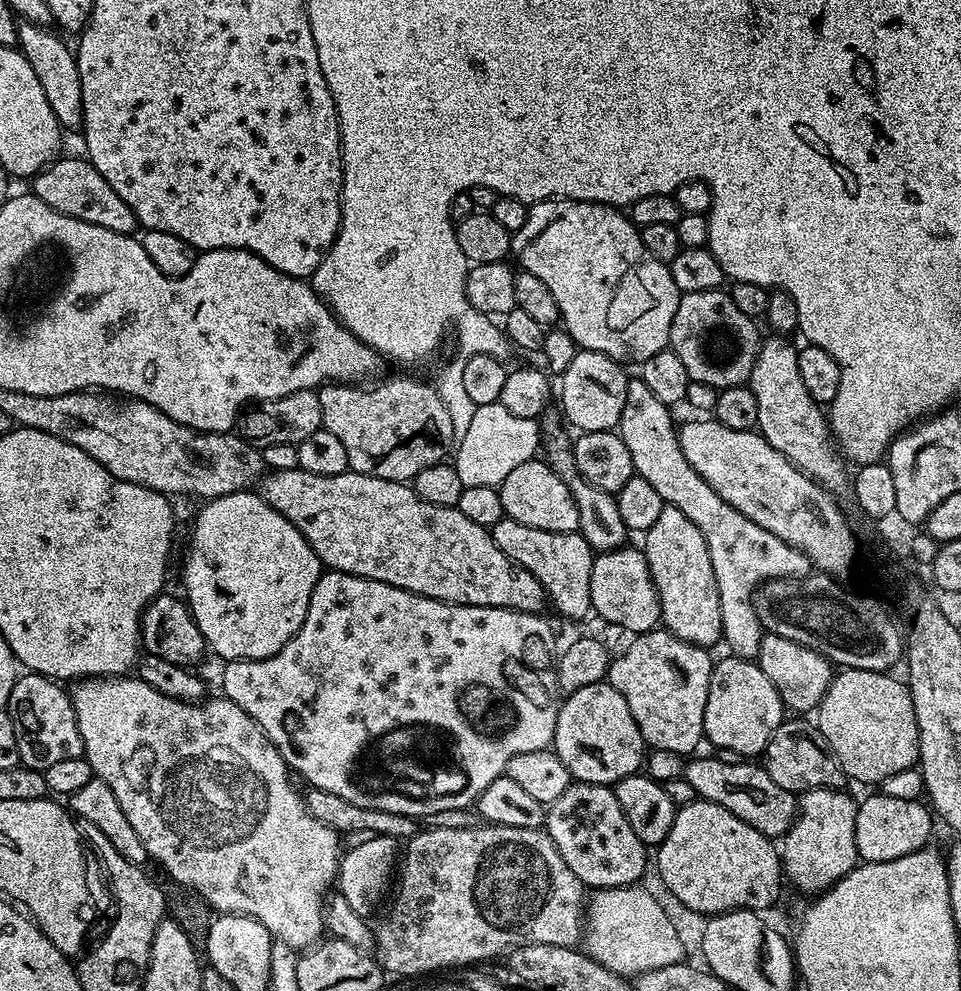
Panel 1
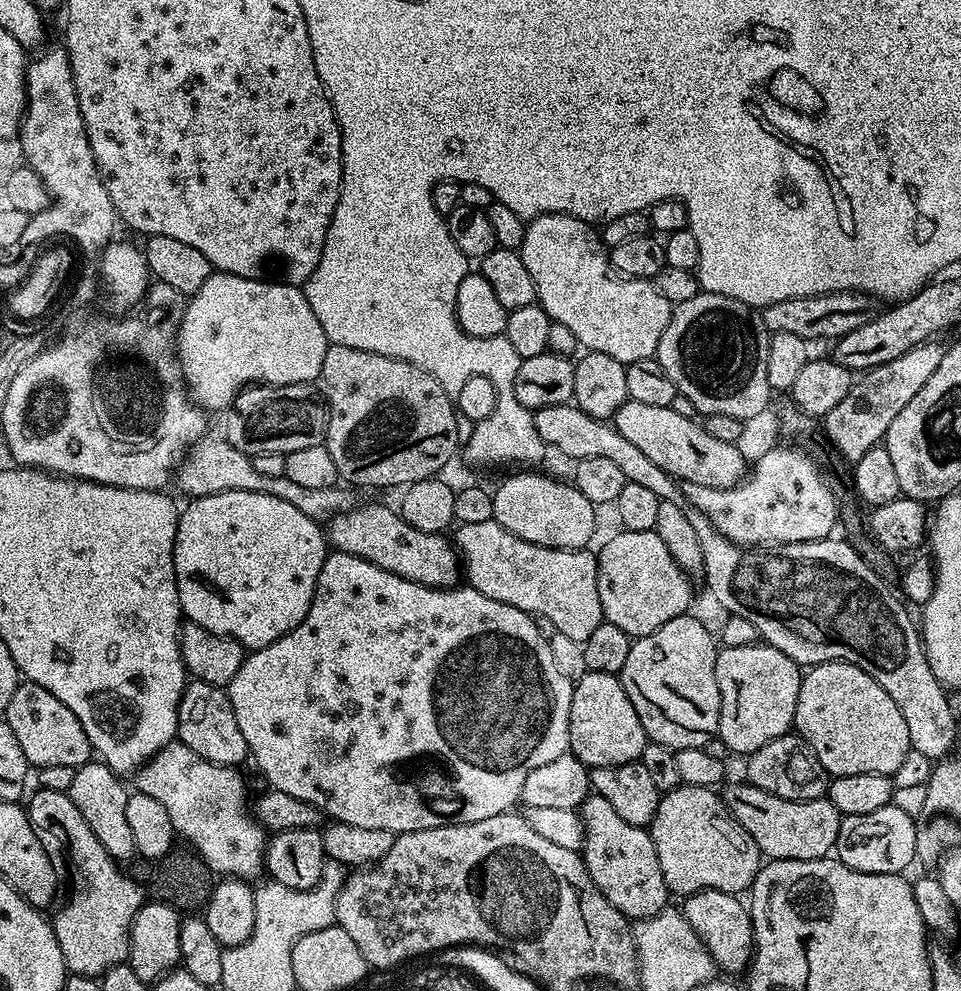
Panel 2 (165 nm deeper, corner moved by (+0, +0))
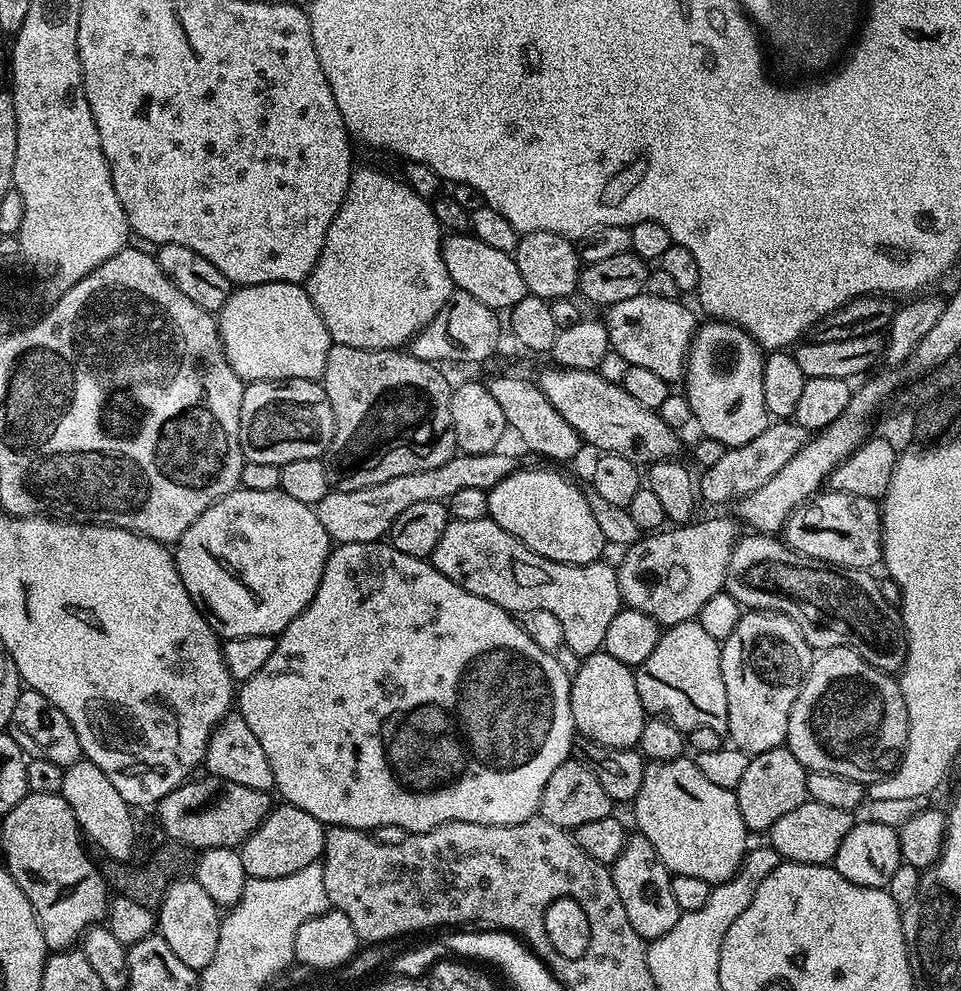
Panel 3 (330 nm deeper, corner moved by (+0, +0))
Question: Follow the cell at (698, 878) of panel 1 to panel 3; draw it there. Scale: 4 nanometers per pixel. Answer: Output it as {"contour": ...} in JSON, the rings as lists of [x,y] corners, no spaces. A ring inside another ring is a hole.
{"contour":[[[681,758],[679,760],[658,760],[649,763],[644,770],[644,777],[642,778],[642,790],[638,790],[634,801],[636,807],[636,828],[635,831],[639,835],[646,838],[646,842],[650,842],[650,846],[654,846],[654,850],[658,854],[658,858],[668,867],[669,872],[673,876],[681,876],[687,874],[690,878],[702,878],[702,882],[711,884],[713,886],[726,882],[734,873],[740,868],[740,863],[743,862],[746,853],[750,848],[750,833],[748,827],[742,822],[742,810],[738,810],[738,802],[736,801],[736,794],[733,789],[723,788],[722,786],[714,786],[714,782],[707,780],[702,775],[702,770],[698,770],[695,759]]]}

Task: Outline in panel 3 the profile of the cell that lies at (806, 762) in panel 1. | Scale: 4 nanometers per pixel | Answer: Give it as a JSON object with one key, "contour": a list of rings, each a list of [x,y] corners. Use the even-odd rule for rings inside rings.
{"contour":[[[786,746],[757,752],[751,757],[742,773],[742,782],[735,788],[738,810],[742,810],[742,822],[749,833],[767,833],[769,828],[782,818],[782,814],[790,814],[790,810],[798,810],[798,806],[807,804],[808,791],[806,782],[809,771],[794,758],[794,754]]]}

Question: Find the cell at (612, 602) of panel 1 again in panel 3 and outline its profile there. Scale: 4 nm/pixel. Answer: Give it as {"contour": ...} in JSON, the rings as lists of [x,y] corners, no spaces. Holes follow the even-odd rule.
{"contour":[[[712,516],[709,520],[698,520],[672,526],[672,529],[669,527],[667,530],[657,530],[627,546],[625,557],[622,558],[620,566],[616,568],[620,598],[627,607],[654,618],[661,626],[671,626],[697,619],[702,606],[706,606],[706,602],[710,602],[714,594],[722,591],[730,554],[738,539],[737,521],[727,520],[724,516]]]}

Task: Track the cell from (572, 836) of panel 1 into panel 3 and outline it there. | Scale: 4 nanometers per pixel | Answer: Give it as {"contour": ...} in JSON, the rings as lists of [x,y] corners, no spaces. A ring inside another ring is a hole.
{"contour":[[[629,835],[622,854],[618,854],[616,861],[610,865],[610,871],[614,878],[614,890],[618,890],[618,898],[622,898],[622,906],[626,909],[626,918],[630,918],[630,926],[634,926],[645,942],[662,938],[674,930],[674,922],[678,922],[682,910],[678,902],[674,902],[673,875],[644,836]]]}

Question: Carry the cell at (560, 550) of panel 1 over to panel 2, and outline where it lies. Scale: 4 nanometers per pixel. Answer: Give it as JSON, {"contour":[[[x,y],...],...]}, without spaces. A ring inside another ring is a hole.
{"contour":[[[493,519],[460,524],[455,532],[454,543],[460,553],[467,587],[478,590],[478,594],[486,594],[486,598],[494,598],[506,606],[514,606],[527,612],[529,616],[539,618],[545,625],[553,624],[566,639],[573,640],[576,646],[583,645],[584,640],[590,638],[590,634],[594,634],[594,630],[598,630],[598,626],[604,623],[602,602],[598,602],[597,553],[590,552],[587,548],[538,546],[534,542],[518,538],[518,534],[510,534],[510,530],[506,530]]]}

